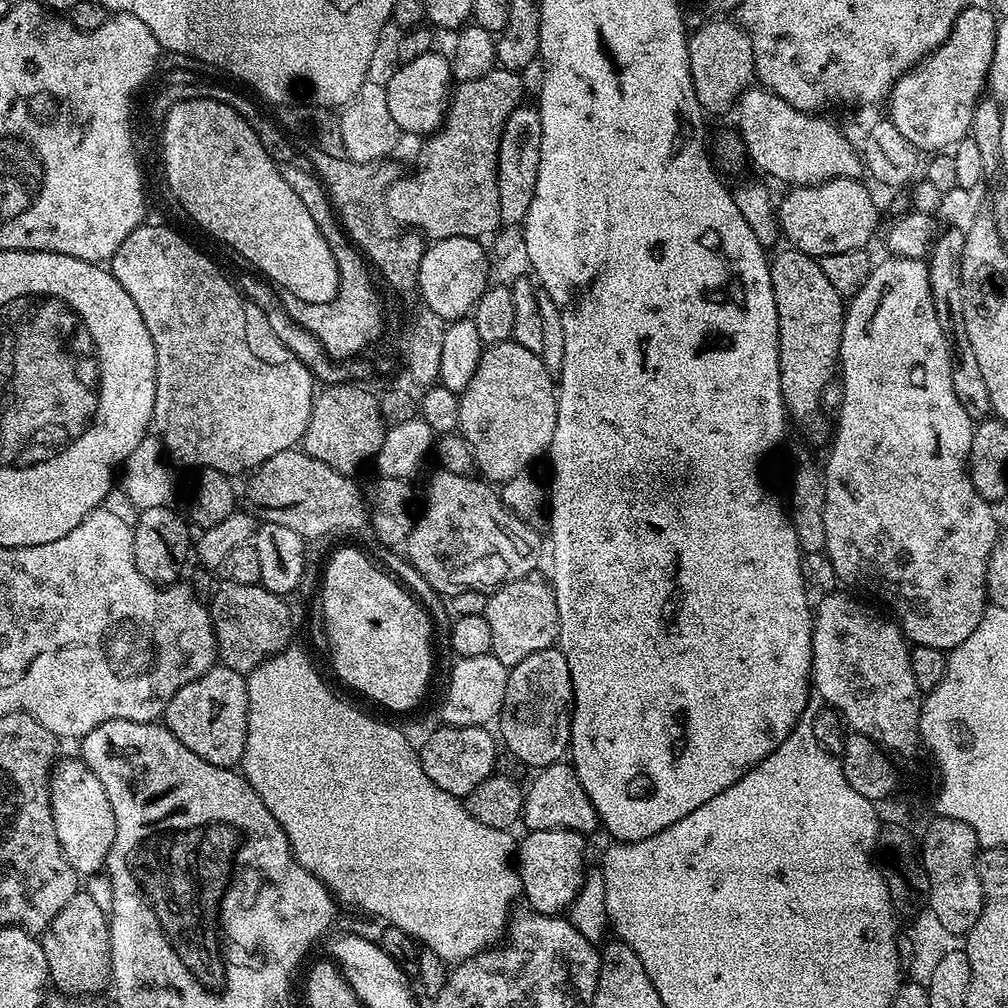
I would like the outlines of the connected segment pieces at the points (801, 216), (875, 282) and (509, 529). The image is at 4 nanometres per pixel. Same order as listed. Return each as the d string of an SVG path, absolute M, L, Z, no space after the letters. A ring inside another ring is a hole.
M834 178L821 184L796 186L778 200L776 219L783 239L797 252L822 257L842 254L842 250L864 248L876 232L880 216L876 213L876 200L859 179ZM780 202L780 204L779 204Z
M889 255L888 260L879 261L878 266L873 267L870 278L866 278L866 282L856 291L856 295L847 301L846 311L844 313L844 329L842 330L842 342L840 343L840 362L838 365L838 380L844 383L844 393L840 396L840 417L836 420L836 433L832 436L832 449L828 452L828 461L822 464L822 481L825 488L825 530L826 542L824 552L828 554L830 562L834 566L834 574L837 575L841 585L853 584L856 588L865 588L868 592L873 592L880 600L885 600L890 607L893 608L894 619L900 625L901 632L913 645L922 645L928 647L941 648L943 650L951 650L958 647L962 642L966 642L966 638L970 638L970 634L974 634L974 630L978 630L978 622L982 622L982 614L984 609L989 607L988 587L986 586L986 570L990 562L990 554L994 550L994 542L998 535L998 527L996 528L996 516L992 513L993 505L982 498L982 494L978 494L978 490L974 490L972 485L972 476L968 473L968 455L970 454L970 446L972 445L972 430L974 422L966 414L966 410L962 410L962 402L958 402L958 394L954 394L954 382L950 382L950 358L948 357L948 347L946 346L946 338L942 334L942 326L938 326L938 314L934 314L934 302L930 294L930 278L928 277L928 266L923 259L911 260L905 256Z
M436 470L428 480L428 493L422 496L422 507L415 517L406 549L408 560L416 567L417 574L434 591L445 592L451 597L467 588L479 592L495 590L510 580L533 575L540 564L540 536L537 529L531 528L525 520L519 520L502 503L499 491L489 481L475 475L463 476Z

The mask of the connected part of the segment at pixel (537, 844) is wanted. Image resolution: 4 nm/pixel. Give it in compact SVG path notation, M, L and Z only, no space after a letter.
M551 828L528 832L525 837L518 844L518 871L523 899L528 899L527 907L541 916L559 916L572 907L584 884L585 833Z

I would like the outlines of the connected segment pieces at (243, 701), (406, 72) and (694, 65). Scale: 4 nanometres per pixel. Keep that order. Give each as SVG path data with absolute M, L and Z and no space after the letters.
M213 666L206 674L180 689L164 708L163 723L198 758L214 766L236 768L244 759L248 729L248 682L241 673L223 666Z
M433 50L414 58L410 62L400 64L397 72L389 80L386 80L386 102L390 102L390 114L394 122L399 126L401 133L424 132L431 134L444 122L450 99L450 89L454 84L452 74L452 62L447 55L444 56L439 50Z
M712 18L709 24L704 24L695 33L688 37L688 61L690 62L690 74L694 82L694 90L701 108L712 112L724 112L733 107L736 99L744 92L745 88L753 83L756 63L752 53L752 43L748 33L735 19Z

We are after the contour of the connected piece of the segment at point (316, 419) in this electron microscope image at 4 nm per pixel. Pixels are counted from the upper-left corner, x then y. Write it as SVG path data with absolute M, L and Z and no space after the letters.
M330 384L312 402L310 422L304 431L303 451L309 456L326 462L334 470L345 474L356 474L364 463L375 461L384 441L386 425L380 413L377 393L367 392L364 386L351 384Z

